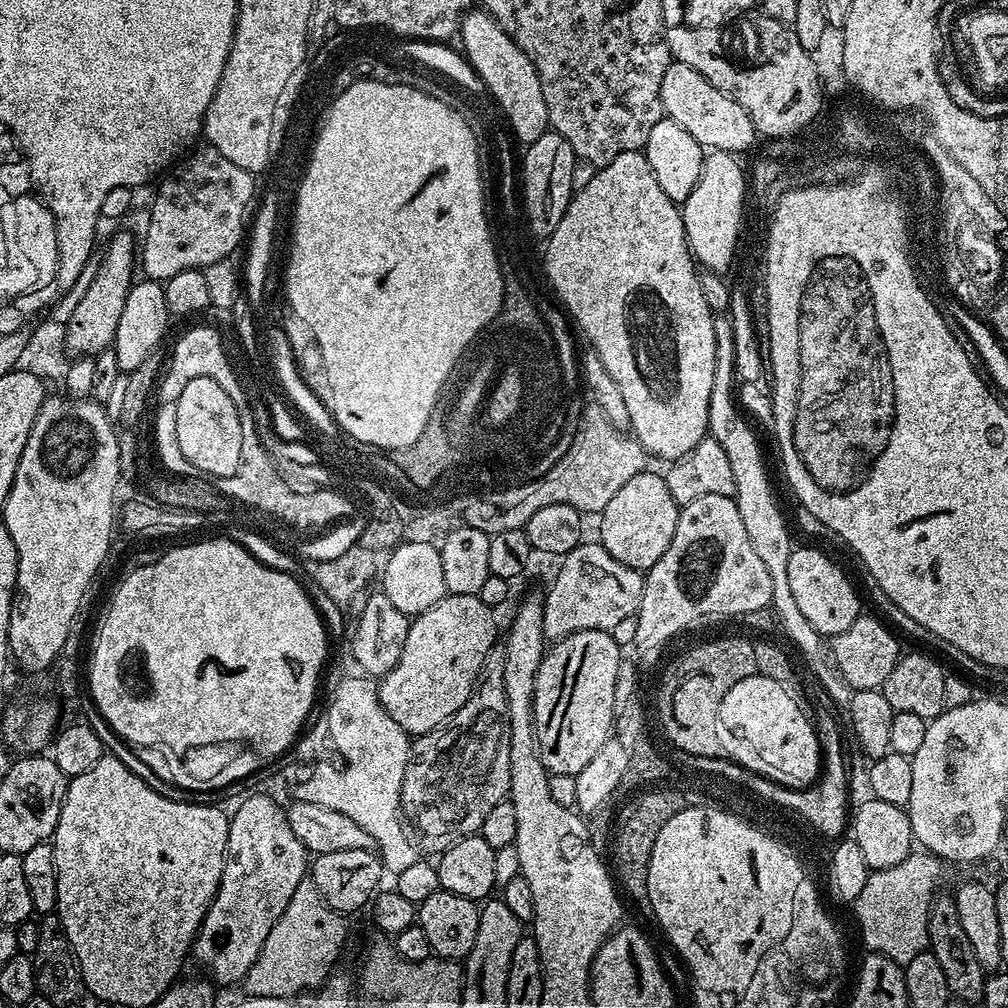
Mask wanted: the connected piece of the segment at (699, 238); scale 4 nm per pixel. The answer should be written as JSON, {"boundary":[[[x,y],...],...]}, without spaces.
{"boundary":[[[709,151],[704,158],[698,186],[690,190],[690,198],[682,205],[688,249],[701,269],[719,274],[733,267],[738,234],[745,223],[746,168],[736,160],[739,159],[733,153]]]}

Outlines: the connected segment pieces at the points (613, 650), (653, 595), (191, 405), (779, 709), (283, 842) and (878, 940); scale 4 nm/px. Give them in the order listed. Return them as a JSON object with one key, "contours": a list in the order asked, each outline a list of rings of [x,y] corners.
{"contours":[[[[582,630],[570,634],[566,638],[555,641],[545,651],[542,662],[538,666],[538,678],[534,682],[534,726],[536,727],[536,741],[538,742],[538,754],[542,758],[542,766],[551,775],[566,774],[575,776],[579,774],[584,766],[590,762],[591,758],[601,750],[602,746],[613,735],[613,712],[614,712],[614,690],[615,683],[618,681],[619,658],[622,655],[621,645],[614,642],[611,631],[602,630]]],[[[705,494],[703,498],[681,507],[678,526],[674,526],[674,538],[670,538],[666,554],[662,554],[662,558],[647,569],[642,602],[635,614],[638,622],[635,655],[643,660],[658,658],[667,649],[664,647],[675,636],[676,639],[683,637],[688,623],[697,618],[705,619],[707,625],[712,626],[719,616],[744,616],[747,612],[760,612],[763,608],[767,609],[771,602],[770,574],[746,535],[746,526],[742,526],[742,514],[738,514],[735,499],[722,494]]],[[[196,376],[176,399],[178,444],[187,461],[192,462],[208,478],[232,476],[239,470],[242,458],[242,429],[239,414],[230,394],[214,382],[214,378]]],[[[759,675],[742,678],[742,682],[734,682],[734,686],[730,686],[726,693],[726,698],[722,698],[722,710],[718,710],[718,718],[723,735],[729,741],[741,740],[748,744],[748,757],[743,757],[742,760],[744,767],[766,780],[783,784],[785,788],[806,788],[816,783],[822,771],[820,743],[809,713],[800,709],[799,702],[788,691],[785,685],[771,681],[770,678]]],[[[250,794],[231,813],[228,822],[228,841],[224,855],[224,869],[216,896],[212,905],[206,910],[196,941],[192,943],[191,955],[205,968],[207,975],[217,985],[239,985],[247,976],[250,966],[258,958],[270,930],[274,930],[276,920],[282,918],[286,906],[290,906],[290,898],[294,898],[294,890],[306,878],[310,868],[310,853],[298,842],[298,834],[290,830],[287,811],[279,808],[277,801],[270,796]]],[[[916,850],[898,862],[898,866],[869,871],[866,886],[862,886],[862,894],[858,894],[854,905],[856,920],[860,923],[860,936],[869,953],[888,956],[894,963],[903,966],[910,962],[910,958],[925,951],[928,911],[932,909],[938,892],[940,867],[942,861],[939,856]]]]}

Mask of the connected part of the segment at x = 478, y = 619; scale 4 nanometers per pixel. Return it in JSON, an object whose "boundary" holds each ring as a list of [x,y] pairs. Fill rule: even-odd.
{"boundary":[[[446,594],[437,604],[430,606],[430,610],[409,623],[406,646],[402,646],[402,654],[394,670],[378,680],[380,701],[386,714],[390,714],[390,718],[394,718],[394,722],[398,722],[398,726],[402,726],[409,737],[421,736],[434,730],[439,724],[445,724],[468,701],[481,675],[488,652],[497,643],[496,624],[492,621],[492,616],[493,609],[486,607],[479,596]]]}

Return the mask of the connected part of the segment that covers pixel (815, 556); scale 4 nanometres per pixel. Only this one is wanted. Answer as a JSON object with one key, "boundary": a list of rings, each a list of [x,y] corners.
{"boundary":[[[793,547],[790,554],[789,573],[790,591],[794,593],[798,610],[802,610],[806,622],[810,622],[810,626],[814,626],[814,630],[821,638],[831,638],[842,634],[842,630],[850,630],[850,626],[854,626],[856,619],[862,615],[860,596],[856,593],[855,586],[848,581],[847,574],[826,553],[819,552],[816,548]]]}

